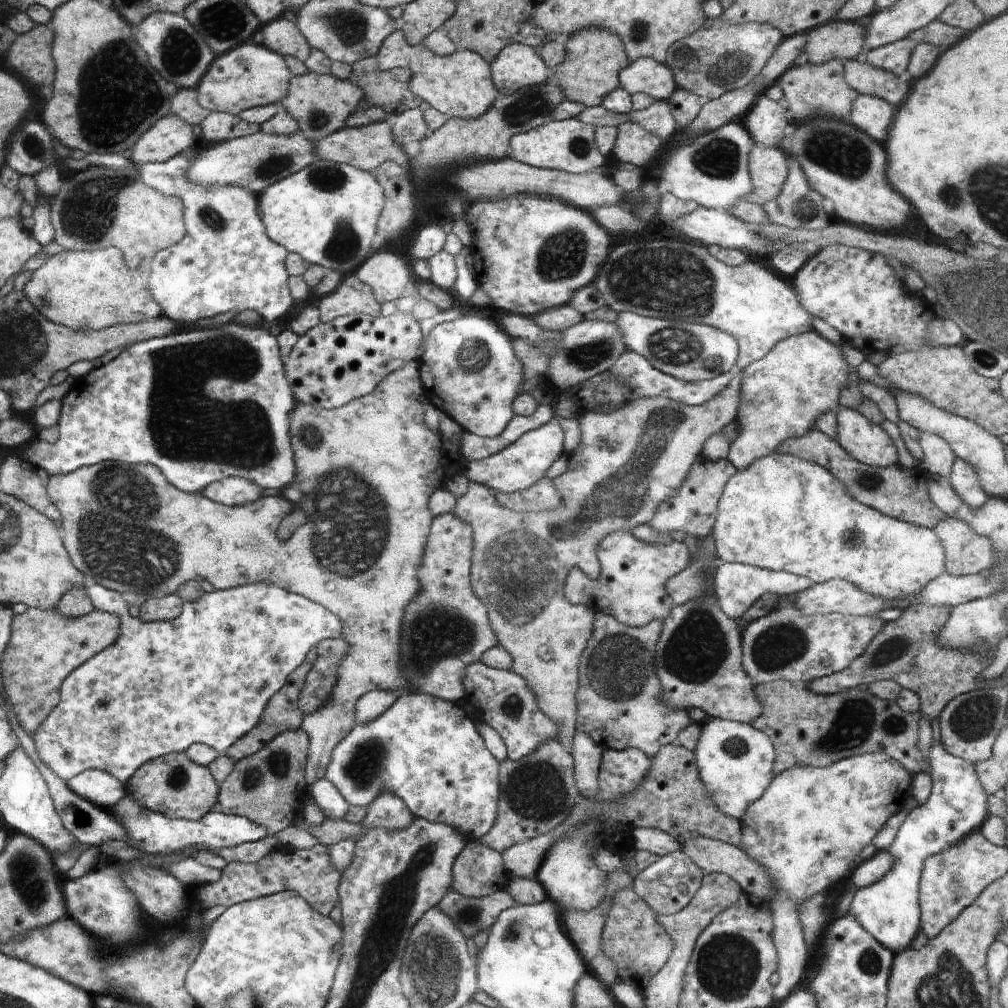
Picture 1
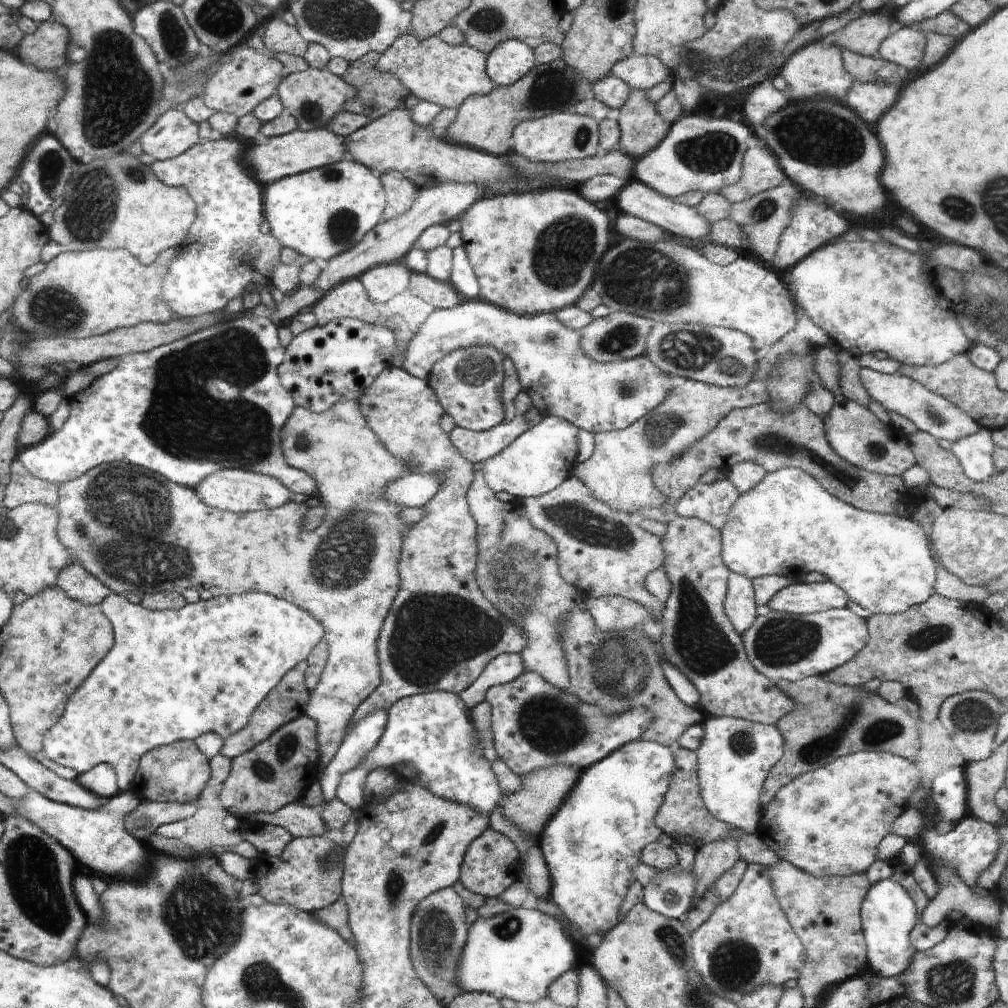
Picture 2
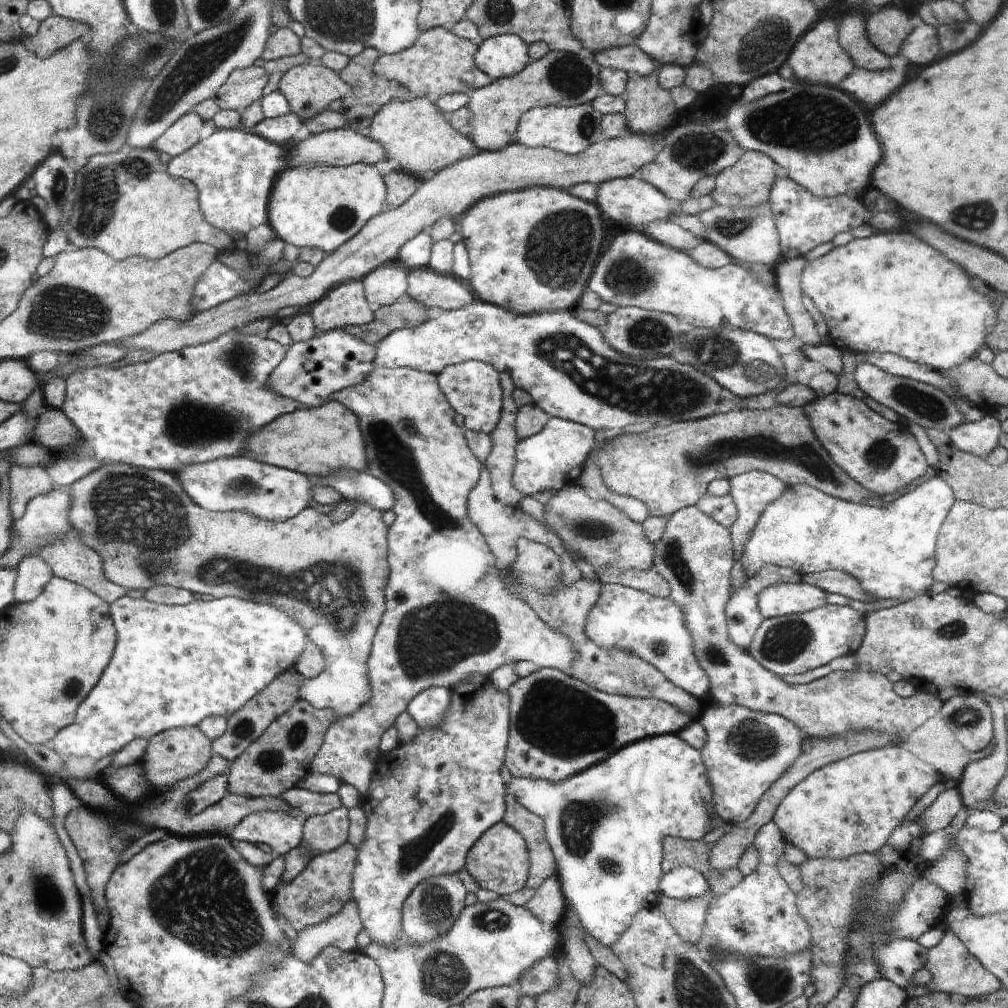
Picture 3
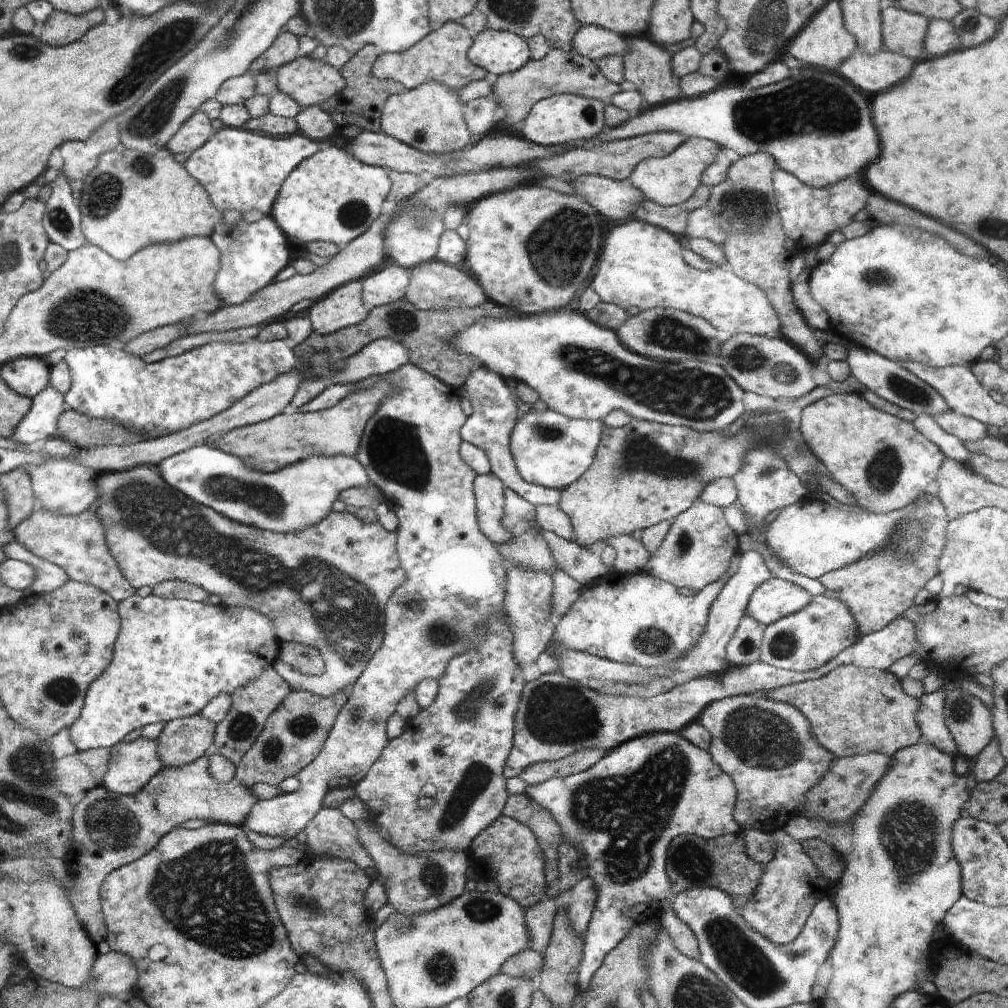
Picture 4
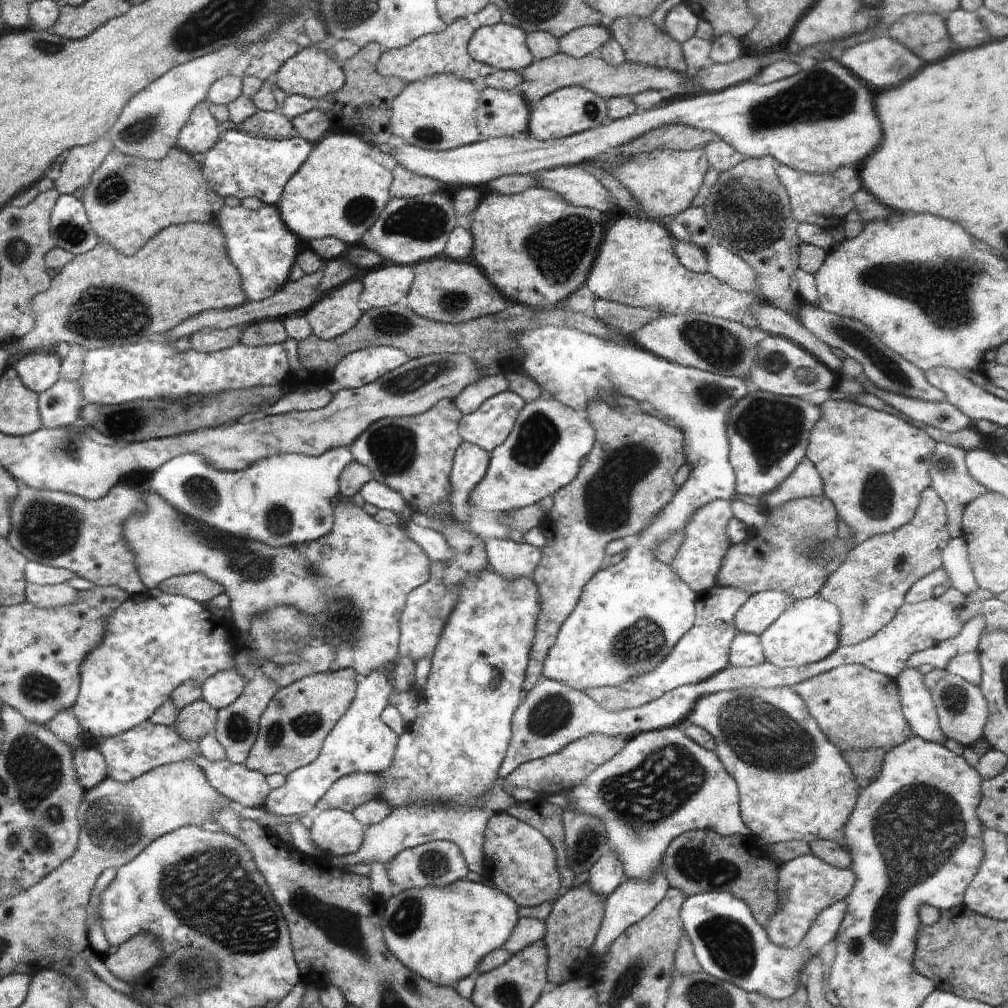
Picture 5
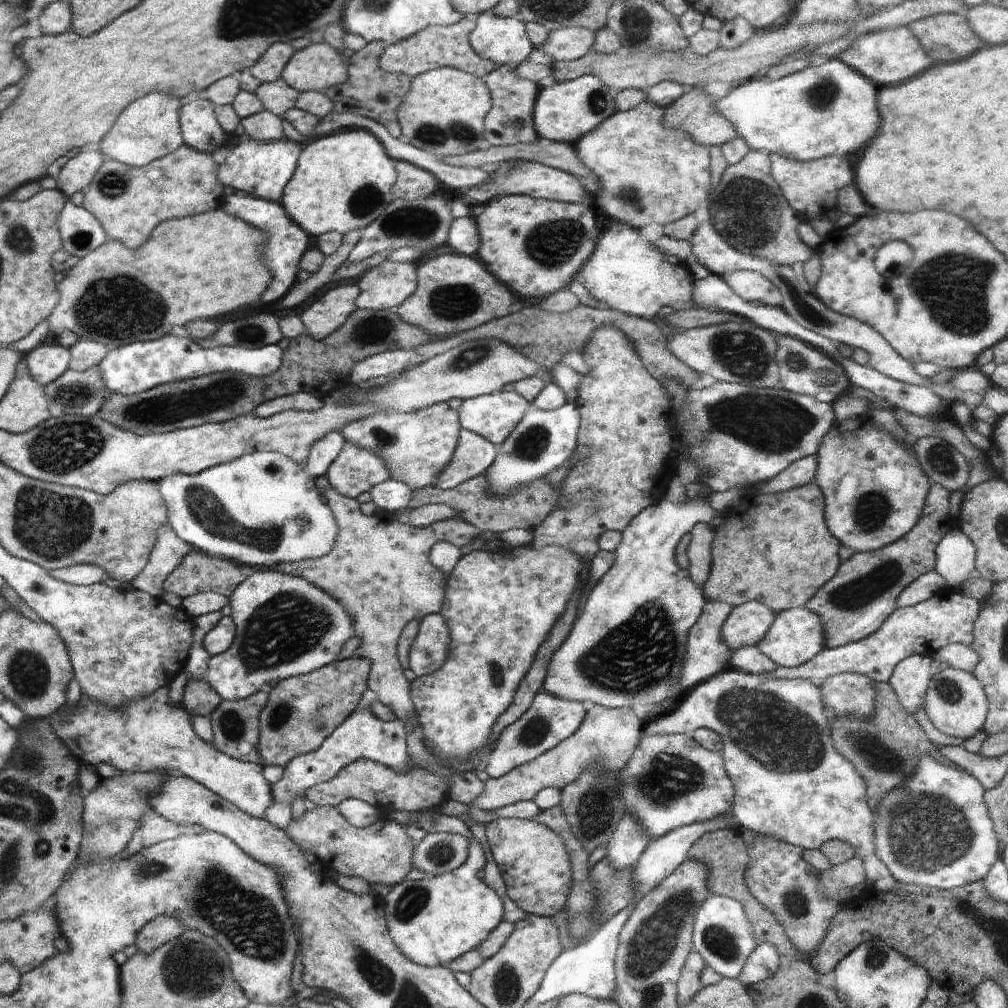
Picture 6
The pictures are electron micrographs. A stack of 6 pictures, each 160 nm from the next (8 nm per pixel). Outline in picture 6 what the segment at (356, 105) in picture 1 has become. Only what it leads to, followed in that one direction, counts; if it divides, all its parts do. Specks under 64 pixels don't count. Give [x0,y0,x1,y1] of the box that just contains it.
[282,43,349,93]

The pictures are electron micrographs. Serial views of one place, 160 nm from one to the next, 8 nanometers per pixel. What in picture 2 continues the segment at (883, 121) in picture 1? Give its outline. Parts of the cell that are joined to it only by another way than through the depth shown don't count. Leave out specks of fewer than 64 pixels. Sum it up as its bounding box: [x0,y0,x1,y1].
[840,82,901,124]

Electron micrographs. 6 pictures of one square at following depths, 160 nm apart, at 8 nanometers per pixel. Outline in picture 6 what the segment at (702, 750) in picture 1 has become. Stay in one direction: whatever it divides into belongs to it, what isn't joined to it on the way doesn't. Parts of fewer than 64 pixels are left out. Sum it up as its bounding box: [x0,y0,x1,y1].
[642,669,898,893]

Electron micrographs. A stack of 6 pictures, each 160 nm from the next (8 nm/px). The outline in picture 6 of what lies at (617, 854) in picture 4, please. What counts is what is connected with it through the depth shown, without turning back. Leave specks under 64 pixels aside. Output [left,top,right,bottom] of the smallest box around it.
[619,734,733,838]

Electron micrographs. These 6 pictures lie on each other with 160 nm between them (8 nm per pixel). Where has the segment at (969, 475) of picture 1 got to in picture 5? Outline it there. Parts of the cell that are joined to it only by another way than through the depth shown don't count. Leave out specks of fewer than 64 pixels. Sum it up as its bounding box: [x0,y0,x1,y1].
[861,378,974,433]

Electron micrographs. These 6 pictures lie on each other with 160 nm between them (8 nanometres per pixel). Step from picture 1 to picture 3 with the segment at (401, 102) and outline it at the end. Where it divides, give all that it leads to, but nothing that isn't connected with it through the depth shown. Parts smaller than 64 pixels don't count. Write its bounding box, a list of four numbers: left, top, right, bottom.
[329,47,417,129]

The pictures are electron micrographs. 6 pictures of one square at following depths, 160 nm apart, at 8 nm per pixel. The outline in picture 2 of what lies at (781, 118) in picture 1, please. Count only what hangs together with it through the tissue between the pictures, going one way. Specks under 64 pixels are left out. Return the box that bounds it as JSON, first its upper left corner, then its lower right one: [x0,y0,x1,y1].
[744,79,784,129]

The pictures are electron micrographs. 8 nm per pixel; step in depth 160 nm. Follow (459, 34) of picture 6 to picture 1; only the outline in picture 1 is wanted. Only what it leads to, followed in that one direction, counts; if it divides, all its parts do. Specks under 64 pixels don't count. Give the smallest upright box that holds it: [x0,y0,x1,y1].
[376,28,500,118]

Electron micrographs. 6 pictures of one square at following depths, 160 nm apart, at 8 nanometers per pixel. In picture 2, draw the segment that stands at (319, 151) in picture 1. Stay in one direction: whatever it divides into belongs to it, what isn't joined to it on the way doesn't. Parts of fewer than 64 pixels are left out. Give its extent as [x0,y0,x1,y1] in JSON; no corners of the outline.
[340,108,562,197]

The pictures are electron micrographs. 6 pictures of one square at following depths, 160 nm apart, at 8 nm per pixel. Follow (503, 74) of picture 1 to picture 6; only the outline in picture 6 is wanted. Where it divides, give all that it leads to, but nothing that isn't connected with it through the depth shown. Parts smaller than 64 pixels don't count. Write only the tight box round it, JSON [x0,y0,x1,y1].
[470,11,534,68]

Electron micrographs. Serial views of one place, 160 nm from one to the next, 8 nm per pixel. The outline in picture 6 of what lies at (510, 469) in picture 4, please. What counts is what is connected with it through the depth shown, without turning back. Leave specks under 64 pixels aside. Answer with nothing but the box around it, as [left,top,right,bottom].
[461,391,528,446]

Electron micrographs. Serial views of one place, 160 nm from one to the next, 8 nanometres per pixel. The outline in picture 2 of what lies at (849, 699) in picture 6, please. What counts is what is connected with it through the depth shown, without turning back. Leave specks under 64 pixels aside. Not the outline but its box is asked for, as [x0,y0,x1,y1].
[659,516,796,725]

